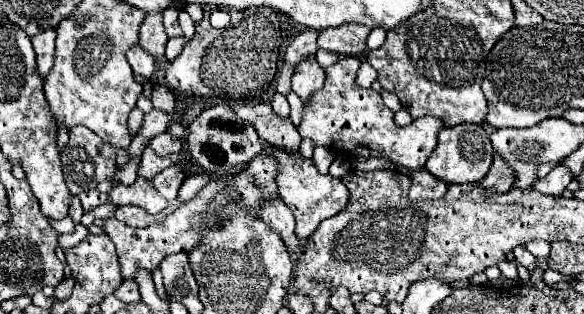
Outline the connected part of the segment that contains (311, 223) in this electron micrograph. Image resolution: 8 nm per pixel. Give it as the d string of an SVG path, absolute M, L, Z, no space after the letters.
M272 149L270 153L274 153L274 157L278 157L278 165L282 165L282 169L278 169L278 189L280 189L280 197L282 201L292 209L294 217L296 217L296 235L306 241L314 229L320 225L320 221L338 215L348 199L350 199L350 191L346 189L346 185L340 179L334 179L330 173L322 175L312 159L304 159L300 155L290 155L286 151L280 149Z

